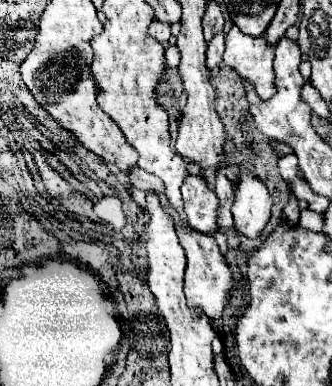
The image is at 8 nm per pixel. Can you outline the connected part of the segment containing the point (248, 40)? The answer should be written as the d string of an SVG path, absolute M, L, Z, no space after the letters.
M236 25L226 35L226 51L224 51L224 63L254 83L256 93L266 99L272 95L272 51L274 47L268 47L262 37L250 37L238 31Z

